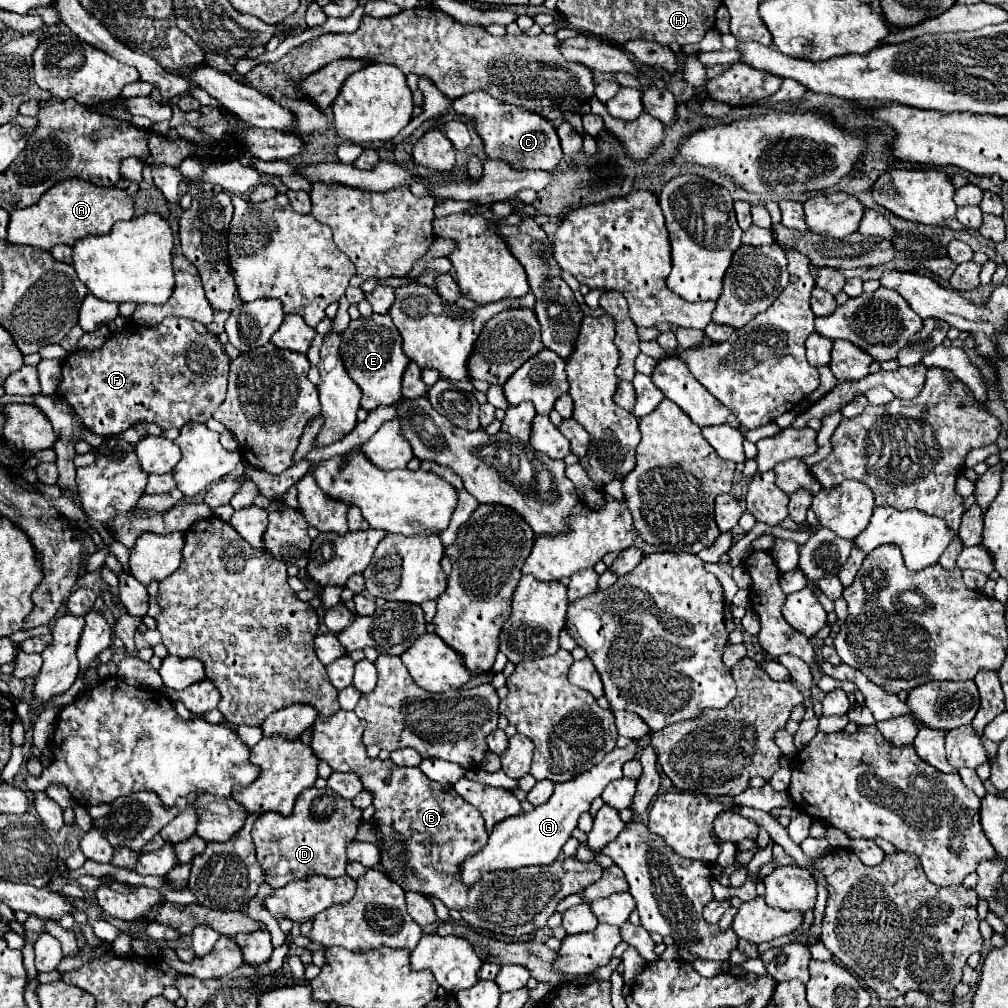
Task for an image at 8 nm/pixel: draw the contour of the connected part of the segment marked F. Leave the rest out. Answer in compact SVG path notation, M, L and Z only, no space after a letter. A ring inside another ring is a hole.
M166 317L156 327L128 325L124 331L114 333L100 349L96 351L74 351L64 359L62 381L58 385L58 395L64 397L84 425L100 437L118 435L132 427L138 421L158 423L162 429L182 427L190 421L206 423L214 409L226 397L230 359L224 353L224 345L216 335L208 333L206 327L192 319Z

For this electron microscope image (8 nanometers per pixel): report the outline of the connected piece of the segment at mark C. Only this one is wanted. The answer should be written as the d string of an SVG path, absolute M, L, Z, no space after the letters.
M474 91L454 99L452 109L458 115L464 115L472 121L476 133L482 139L486 159L504 161L512 169L524 167L524 169L544 169L544 171L552 171L562 159L562 149L558 147L560 141L554 125L542 115L538 115L536 111L500 103L484 91Z

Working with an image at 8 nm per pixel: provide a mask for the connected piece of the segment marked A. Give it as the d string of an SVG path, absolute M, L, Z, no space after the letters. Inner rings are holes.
M70 177L48 189L30 209L10 213L8 241L14 245L30 245L50 251L54 245L74 245L74 241L88 235L106 235L116 221L134 217L134 201L120 187L98 187L90 181Z

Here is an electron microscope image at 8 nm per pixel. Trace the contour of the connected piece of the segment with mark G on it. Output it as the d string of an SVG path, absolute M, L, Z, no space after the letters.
M634 739L626 747L614 747L598 765L588 769L586 773L574 777L572 781L554 785L554 793L548 799L548 803L536 807L530 813L522 813L516 817L508 817L506 821L498 823L494 831L490 833L490 839L486 847L476 853L474 857L468 857L462 865L460 877L466 887L474 885L478 881L478 875L494 871L494 869L518 869L518 867L530 867L530 865L552 865L562 849L562 845L570 839L572 831L578 825L578 819L582 813L586 813L596 797L602 795L604 787L622 777L622 767L626 761L634 759L640 751L640 739Z

